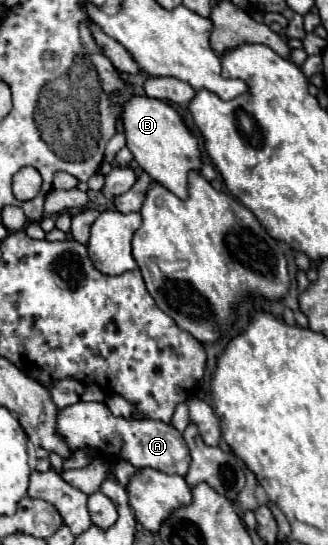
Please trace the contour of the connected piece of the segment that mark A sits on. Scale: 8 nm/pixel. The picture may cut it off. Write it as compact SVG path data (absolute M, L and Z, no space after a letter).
M78 402L70 408L58 410L56 432L68 444L68 448L92 448L97 453L116 456L118 460L130 462L134 468L154 468L166 474L184 476L190 466L190 454L182 434L166 422L160 420L134 420L116 418L102 402Z

